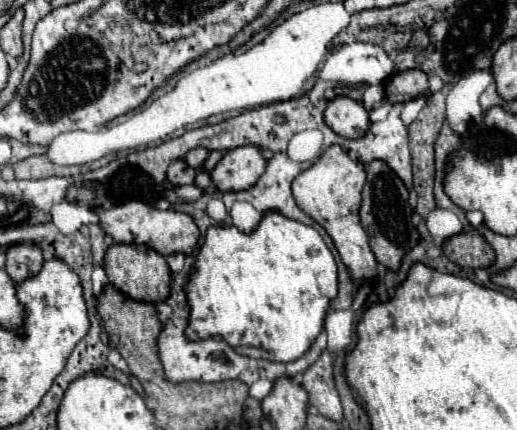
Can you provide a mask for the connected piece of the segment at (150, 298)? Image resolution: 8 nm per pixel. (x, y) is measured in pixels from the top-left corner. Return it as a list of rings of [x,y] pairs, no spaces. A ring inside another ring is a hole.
[[[112,245],[104,257],[104,271],[110,285],[134,301],[160,303],[170,295],[170,267],[162,255],[146,245]]]

